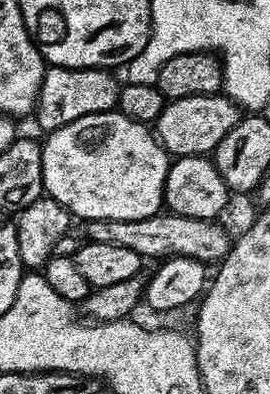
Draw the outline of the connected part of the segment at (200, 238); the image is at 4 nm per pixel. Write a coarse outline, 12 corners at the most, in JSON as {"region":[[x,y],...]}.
{"region":[[159,212],[144,220],[89,220],[85,237],[146,260],[218,264],[232,235]]}

